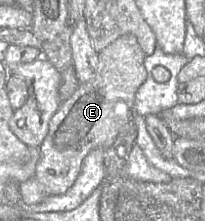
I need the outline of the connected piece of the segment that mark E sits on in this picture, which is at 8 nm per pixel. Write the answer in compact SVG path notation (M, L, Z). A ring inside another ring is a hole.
M134 35L120 36L98 53L96 76L80 84L74 94L61 103L39 146L40 159L34 175L48 196L66 193L77 179L88 153L97 148L106 151L125 122L133 116L136 93L147 77L145 58L146 54Z

